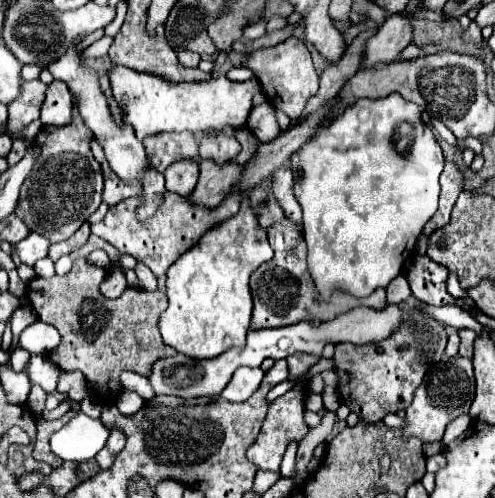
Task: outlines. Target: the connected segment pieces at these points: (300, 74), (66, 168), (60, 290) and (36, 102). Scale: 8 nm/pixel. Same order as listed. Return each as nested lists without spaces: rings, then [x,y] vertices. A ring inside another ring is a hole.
[[[291,36],[289,40],[285,40],[277,46],[251,52],[249,58],[241,66],[253,70],[255,78],[259,80],[259,84],[263,88],[267,102],[271,102],[271,106],[275,106],[277,110],[283,110],[289,118],[301,118],[307,100],[319,88],[319,76],[313,68],[311,54],[309,54],[307,46],[297,36]]]
[[[73,106],[73,118],[67,126],[43,126],[35,136],[37,146],[41,146],[41,154],[21,186],[15,214],[31,232],[43,234],[53,244],[73,236],[101,204],[103,174],[99,162],[89,150],[91,138],[93,132],[85,126],[77,106]]]
[[[77,258],[71,272],[65,276],[31,280],[27,286],[27,298],[39,320],[55,326],[61,334],[59,348],[49,354],[51,362],[63,372],[83,372],[87,382],[93,386],[93,394],[111,400],[119,390],[123,390],[119,380],[121,372],[131,370],[141,376],[151,376],[157,360],[175,356],[177,352],[163,346],[157,332],[159,316],[167,308],[167,296],[163,292],[127,288],[117,300],[107,300],[99,294],[103,278],[103,268],[87,266],[83,258]]]
[[[31,80],[25,82],[21,86],[21,94],[19,98],[15,98],[11,104],[7,104],[9,108],[9,122],[11,122],[11,130],[17,134],[23,126],[27,126],[27,122],[33,122],[39,118],[39,110],[45,98],[45,90],[47,84],[39,82],[39,80]]]

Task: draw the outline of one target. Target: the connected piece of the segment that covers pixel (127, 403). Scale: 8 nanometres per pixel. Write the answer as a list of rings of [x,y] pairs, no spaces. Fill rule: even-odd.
[[[125,390],[125,392],[121,392],[121,396],[117,398],[115,404],[117,404],[117,408],[119,408],[121,414],[135,414],[135,412],[139,412],[143,408],[145,400],[137,392]]]

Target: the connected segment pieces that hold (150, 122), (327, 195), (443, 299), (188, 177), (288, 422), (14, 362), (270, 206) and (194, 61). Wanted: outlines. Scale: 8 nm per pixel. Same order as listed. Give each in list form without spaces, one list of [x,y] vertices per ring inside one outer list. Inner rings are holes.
[[[113,64],[107,70],[107,76],[113,98],[119,102],[123,112],[123,124],[133,126],[139,140],[163,132],[191,132],[201,140],[203,134],[223,132],[227,126],[241,130],[253,108],[253,92],[259,90],[255,78],[247,82],[233,82],[227,76],[219,76],[201,82],[171,82],[155,74],[135,72],[121,64]]]
[[[399,94],[379,100],[359,98],[291,156],[297,172],[293,192],[303,210],[309,250],[307,264],[321,298],[327,300],[333,290],[345,290],[361,298],[369,296],[379,286],[387,286],[401,274],[405,260],[415,248],[417,236],[437,210],[443,152],[433,132],[423,124],[419,108]]]
[[[415,256],[415,260],[407,266],[407,282],[411,286],[411,292],[417,300],[431,304],[431,306],[445,306],[445,304],[457,304],[464,308],[476,308],[470,298],[453,298],[447,292],[447,276],[449,270],[437,262],[433,262],[429,256]]]
[[[187,158],[171,164],[171,168],[165,170],[165,186],[169,192],[187,196],[195,188],[199,178],[199,162]]]
[[[297,384],[297,386],[293,386],[291,392],[279,396],[279,398],[271,404],[269,414],[267,414],[267,418],[265,418],[265,422],[263,422],[263,428],[261,428],[259,438],[257,438],[255,444],[247,450],[247,458],[249,458],[251,462],[255,462],[261,470],[273,470],[273,472],[277,472],[287,444],[289,444],[291,440],[301,440],[301,438],[309,432],[309,426],[307,426],[305,420],[303,420],[303,398],[305,398],[305,388]]]
[[[17,346],[17,348],[13,350],[13,354],[11,354],[11,368],[13,368],[13,370],[21,370],[21,366],[27,364],[29,356],[31,356],[31,354],[29,354],[25,348],[19,348],[19,346]]]
[[[273,195],[267,197],[267,201],[261,211],[258,219],[260,226],[263,229],[279,223],[285,217],[285,213]]]
[[[181,50],[177,56],[179,56],[179,62],[181,62],[183,66],[187,66],[187,68],[197,68],[197,66],[199,66],[199,60],[201,60],[199,54],[189,52],[189,50]]]

